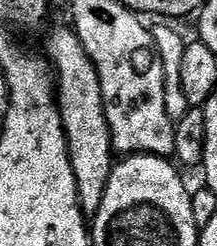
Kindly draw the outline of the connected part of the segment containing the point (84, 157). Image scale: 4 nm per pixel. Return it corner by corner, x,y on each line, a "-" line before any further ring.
72,28
51,31
45,42
45,50
55,71
57,107
65,129
71,172
75,172
77,199
81,213
92,216
99,212
99,204
103,204
103,192
107,192
107,180
111,180
115,165
115,151
111,132
107,128
99,76
95,72
95,64
91,64
91,56
87,56
76,30

